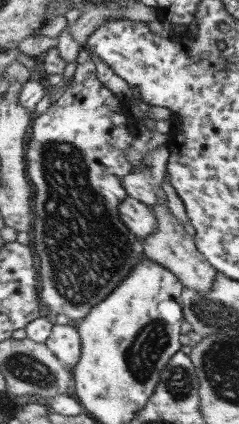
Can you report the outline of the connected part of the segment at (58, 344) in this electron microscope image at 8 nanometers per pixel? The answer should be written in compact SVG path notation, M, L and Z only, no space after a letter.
M56 323L46 343L66 366L73 368L81 359L82 338L76 323L69 325Z

